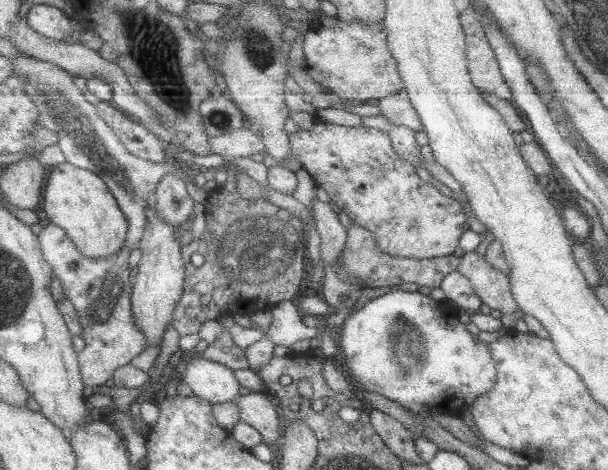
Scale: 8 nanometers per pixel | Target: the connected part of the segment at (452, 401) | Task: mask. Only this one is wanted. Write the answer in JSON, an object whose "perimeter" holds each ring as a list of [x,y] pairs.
{"perimeter":[[[390,290],[378,298],[374,298],[366,302],[360,309],[354,311],[353,314],[346,317],[342,326],[340,326],[339,335],[339,354],[336,357],[338,364],[342,366],[347,374],[347,378],[351,382],[355,382],[359,388],[366,391],[372,391],[376,394],[380,394],[384,398],[388,398],[397,405],[402,405],[402,407],[408,409],[408,413],[412,413],[412,416],[416,419],[420,419],[420,423],[424,419],[436,421],[438,423],[438,415],[446,414],[455,417],[461,417],[464,410],[469,410],[472,406],[472,402],[476,401],[476,397],[480,397],[488,390],[492,389],[494,383],[496,382],[496,367],[494,367],[494,362],[488,353],[487,344],[476,338],[471,333],[466,331],[465,325],[458,322],[457,315],[459,309],[455,308],[451,303],[447,301],[436,301],[433,300],[429,295],[422,296],[415,292],[404,292],[404,290]]]}

